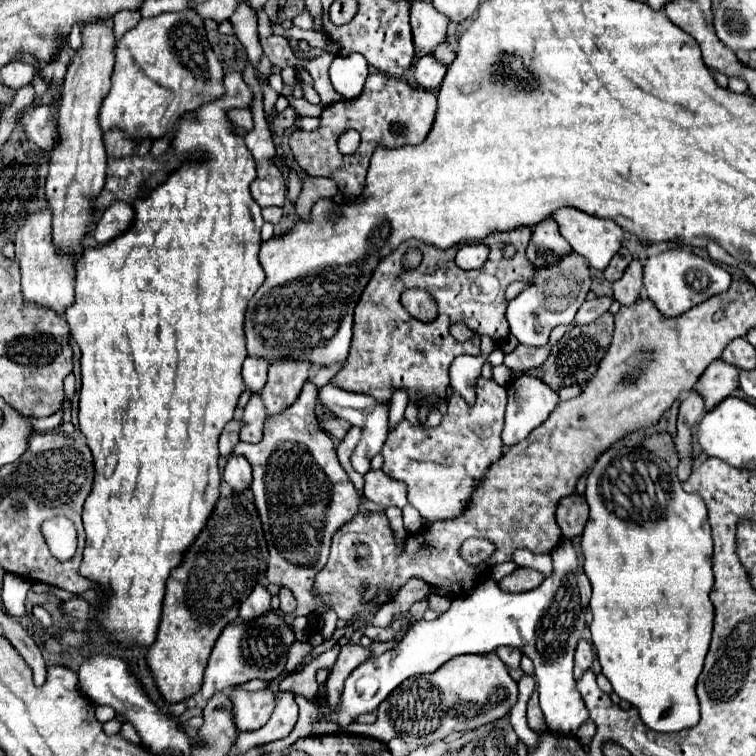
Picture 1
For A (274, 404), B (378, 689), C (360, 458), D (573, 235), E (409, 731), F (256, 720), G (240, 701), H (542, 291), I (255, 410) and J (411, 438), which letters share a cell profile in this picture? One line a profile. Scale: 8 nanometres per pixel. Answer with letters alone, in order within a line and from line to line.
A
B
C
D
E
F G
H
I
J

